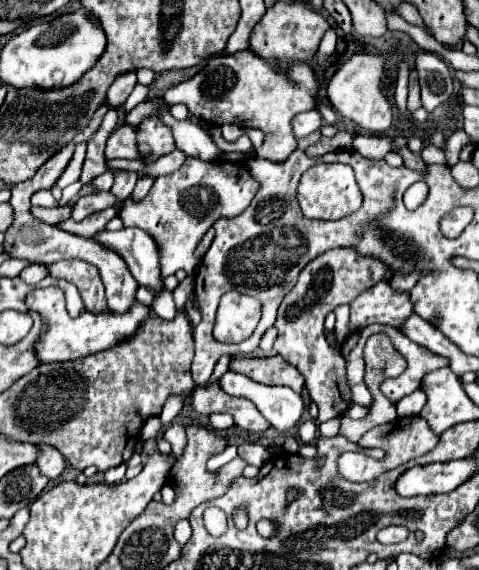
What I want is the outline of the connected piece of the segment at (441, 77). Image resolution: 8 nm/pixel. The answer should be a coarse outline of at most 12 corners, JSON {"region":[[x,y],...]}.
{"region":[[420,53],[416,69],[422,107],[434,111],[454,93],[448,65]]}

